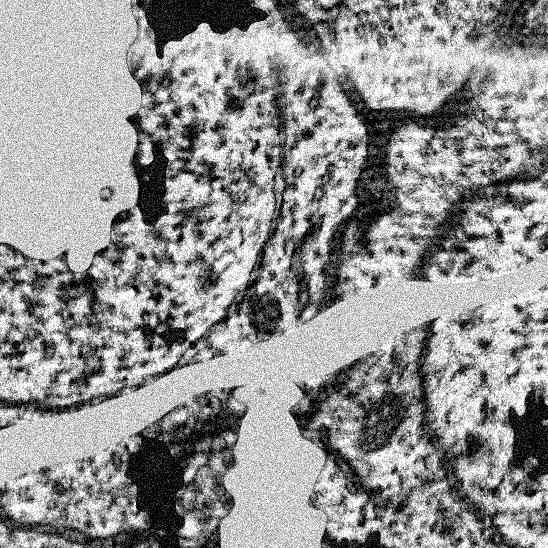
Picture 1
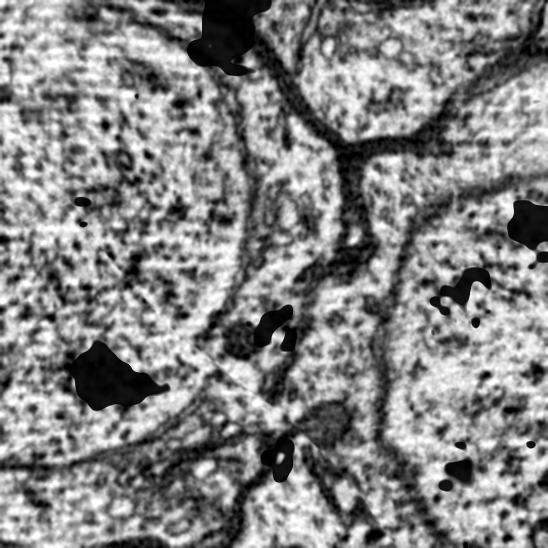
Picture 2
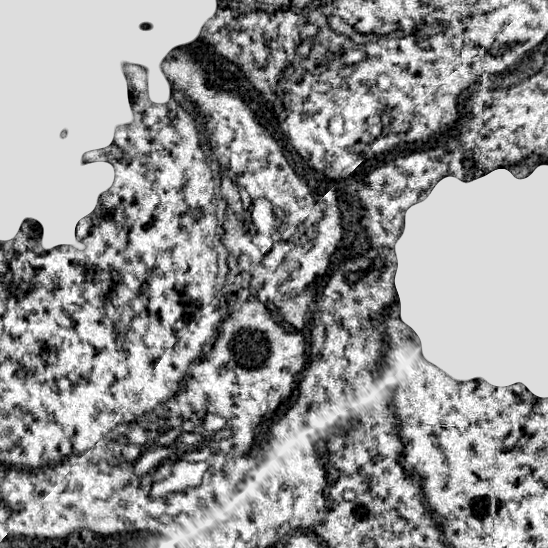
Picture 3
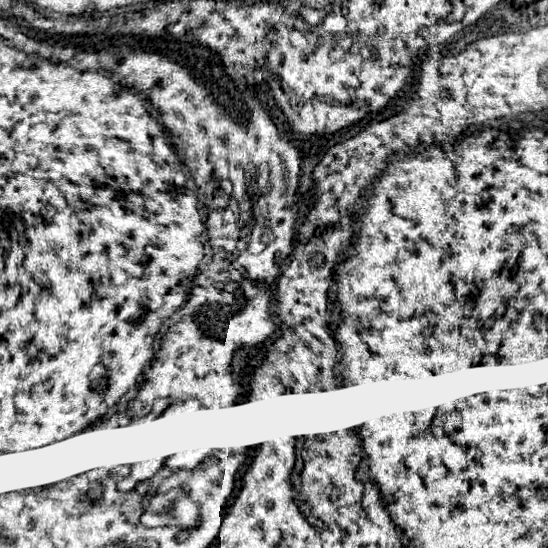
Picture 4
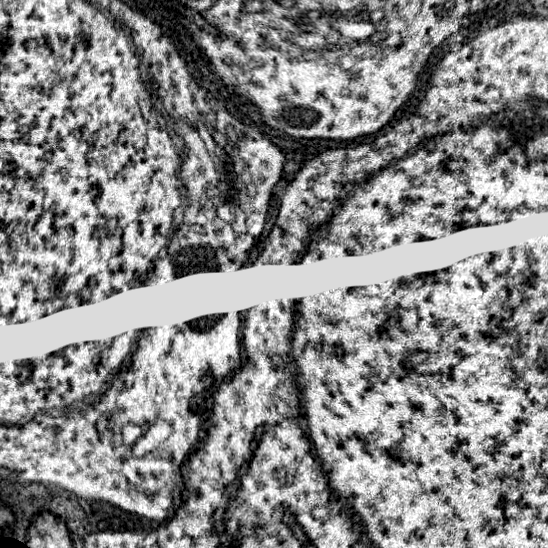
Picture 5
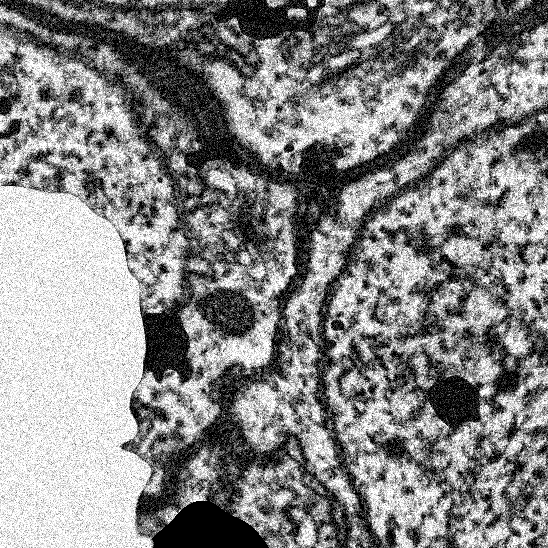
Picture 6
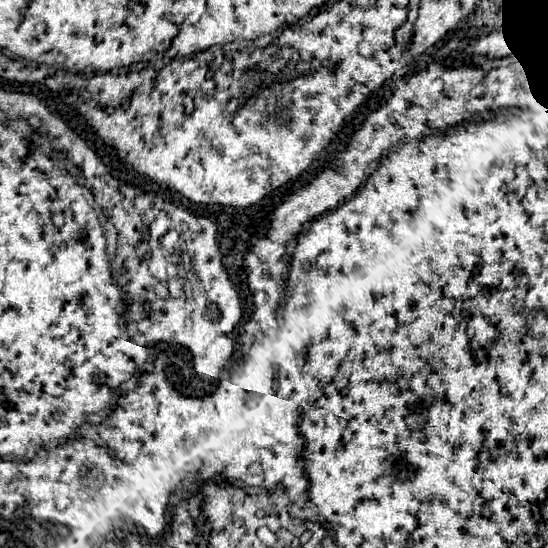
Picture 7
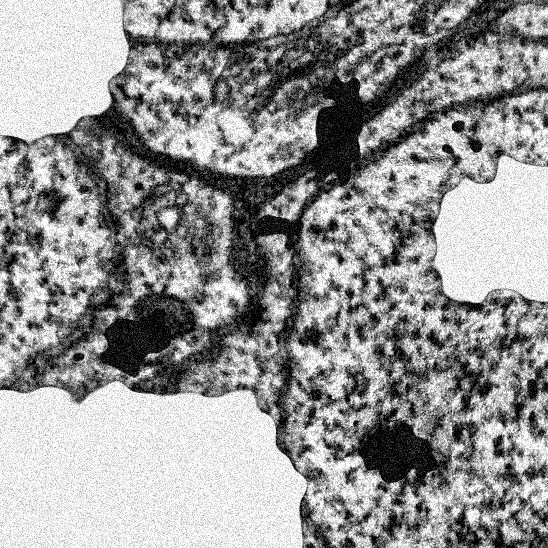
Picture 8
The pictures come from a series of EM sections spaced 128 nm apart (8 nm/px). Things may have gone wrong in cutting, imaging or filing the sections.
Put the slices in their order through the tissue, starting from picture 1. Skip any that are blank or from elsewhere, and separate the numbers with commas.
1, 2, 3, 4, 5, 6, 7, 8

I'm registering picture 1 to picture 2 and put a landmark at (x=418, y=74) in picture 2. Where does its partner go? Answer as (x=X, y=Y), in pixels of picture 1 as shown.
(x=429, y=51)

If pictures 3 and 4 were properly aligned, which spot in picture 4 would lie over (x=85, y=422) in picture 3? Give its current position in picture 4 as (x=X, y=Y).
(x=81, y=416)

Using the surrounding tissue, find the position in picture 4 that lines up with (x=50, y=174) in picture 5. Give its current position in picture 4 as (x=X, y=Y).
(x=19, y=213)

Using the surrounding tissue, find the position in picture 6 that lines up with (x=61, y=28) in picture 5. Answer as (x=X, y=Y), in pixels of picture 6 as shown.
(x=49, y=75)

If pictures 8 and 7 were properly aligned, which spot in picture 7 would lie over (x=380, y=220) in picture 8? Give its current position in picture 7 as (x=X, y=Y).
(x=360, y=244)

